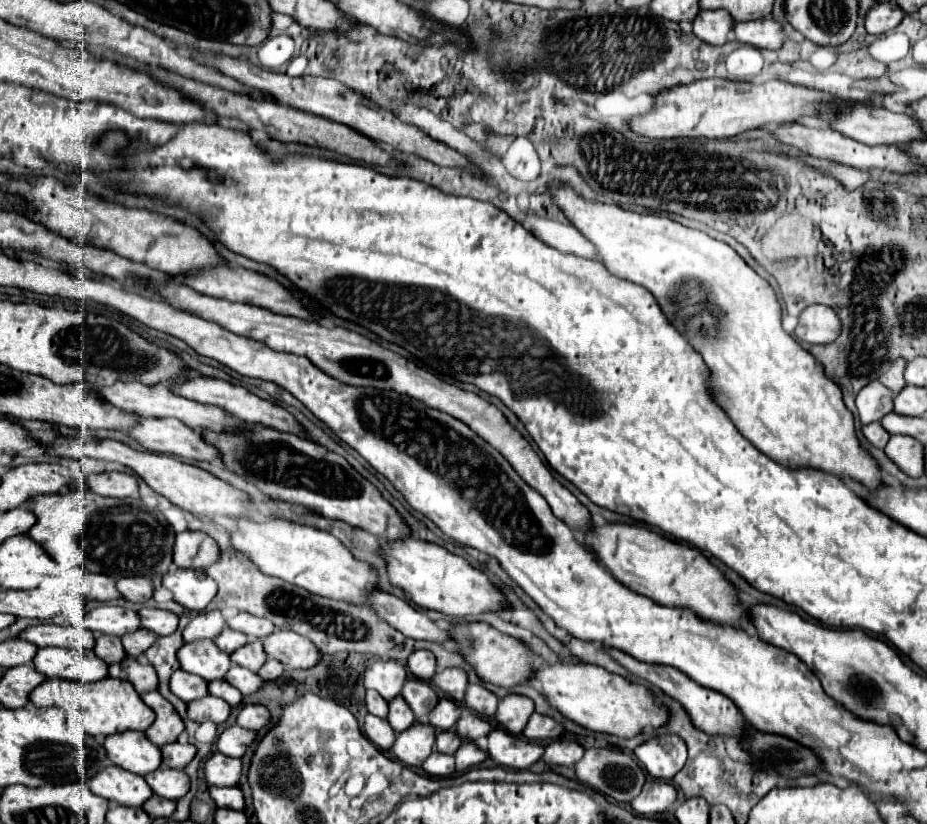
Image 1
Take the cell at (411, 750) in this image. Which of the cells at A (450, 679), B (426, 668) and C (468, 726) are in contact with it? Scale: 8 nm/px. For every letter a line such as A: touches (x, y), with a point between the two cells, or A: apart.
A: apart
B: apart
C: apart

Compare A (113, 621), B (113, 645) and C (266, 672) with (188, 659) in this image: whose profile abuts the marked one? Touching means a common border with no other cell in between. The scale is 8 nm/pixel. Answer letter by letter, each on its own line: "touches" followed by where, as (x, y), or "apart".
A: apart
B: apart
C: apart

